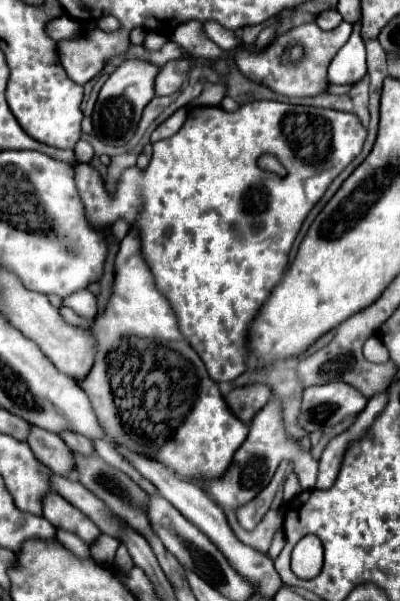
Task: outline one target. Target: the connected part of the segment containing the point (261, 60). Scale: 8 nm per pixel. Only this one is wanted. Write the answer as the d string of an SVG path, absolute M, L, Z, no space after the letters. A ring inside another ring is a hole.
M342 21L336 29L330 29L330 31L322 31L316 23L306 23L306 25L300 25L292 31L286 31L264 51L252 51L252 49L238 51L234 59L236 59L238 71L246 79L250 79L258 85L264 85L264 87L286 97L310 97L310 95L318 95L328 89L326 69L328 69L330 61L334 59L334 55L344 47L350 33L352 33L352 25L346 21ZM294 45L302 45L304 57L300 61L292 63L290 49ZM286 55L288 55L288 61L286 61Z

